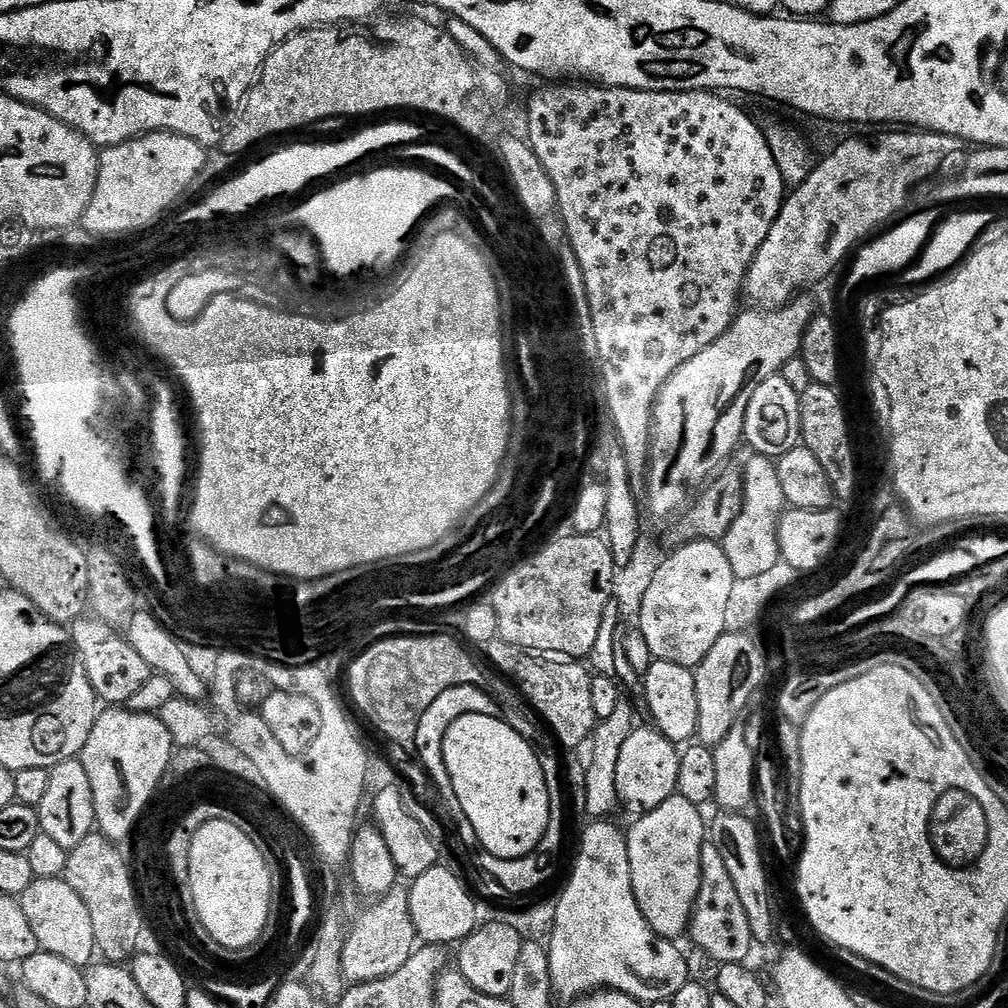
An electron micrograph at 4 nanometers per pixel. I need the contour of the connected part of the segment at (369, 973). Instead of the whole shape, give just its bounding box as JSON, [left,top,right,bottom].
[342,887,418,983]

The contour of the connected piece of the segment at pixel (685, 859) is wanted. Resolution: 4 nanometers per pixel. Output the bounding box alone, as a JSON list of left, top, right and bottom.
[626,794,706,938]

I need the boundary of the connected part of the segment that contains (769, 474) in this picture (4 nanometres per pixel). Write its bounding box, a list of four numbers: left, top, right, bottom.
[722,454,786,580]

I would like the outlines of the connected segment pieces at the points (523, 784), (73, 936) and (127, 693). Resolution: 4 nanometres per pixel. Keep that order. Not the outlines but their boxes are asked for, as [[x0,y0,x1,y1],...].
[[444,712,550,860],[18,879,97,970],[70,618,154,705]]

